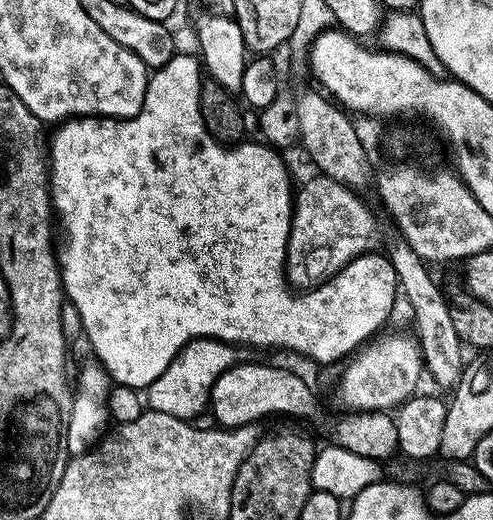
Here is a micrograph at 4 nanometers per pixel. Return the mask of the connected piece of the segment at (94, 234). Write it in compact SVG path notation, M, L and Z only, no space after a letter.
M174 54L171 61L154 70L149 76L149 87L145 90L141 111L131 119L108 117L78 117L66 119L56 128L48 140L49 148L49 194L53 196L53 209L59 227L66 231L65 248L60 248L61 284L65 287L68 302L77 310L81 327L93 346L96 362L105 368L114 384L148 389L175 361L175 357L192 339L218 339L245 347L282 347L297 355L306 355L317 363L333 363L352 356L362 345L368 344L382 330L381 326L393 311L393 302L399 299L396 271L384 254L370 253L353 259L337 275L326 283L295 293L285 278L285 254L293 220L295 183L289 180L289 171L281 160L282 152L264 142L242 141L225 146L211 137L199 109L199 93L203 82L203 63L196 54Z

